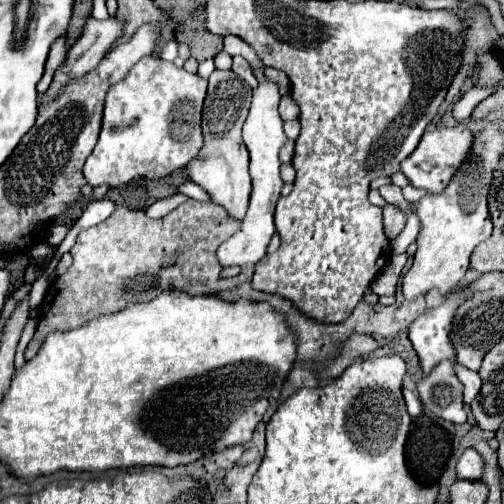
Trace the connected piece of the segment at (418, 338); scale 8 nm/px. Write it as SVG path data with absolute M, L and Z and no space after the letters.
M462 283L446 295L446 301L440 307L422 313L410 325L408 337L420 357L424 375L430 373L432 367L438 365L442 359L456 359L456 349L450 343L450 331L456 309L464 303L466 297L470 297L470 293L466 291L466 283Z

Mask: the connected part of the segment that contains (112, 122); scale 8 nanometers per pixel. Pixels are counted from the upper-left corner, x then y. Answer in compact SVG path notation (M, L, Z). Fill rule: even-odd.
M154 55L142 57L122 81L114 83L108 89L106 103L104 103L104 117L102 129L96 143L96 155L90 155L84 165L84 179L92 185L108 185L118 187L134 177L142 175L146 179L160 179L170 175L176 169L182 169L196 153L202 149L202 131L200 131L200 113L206 95L208 81L200 79L198 75L188 73L184 67L176 67L172 61L164 61ZM176 105L176 137L174 137L174 119L172 111Z

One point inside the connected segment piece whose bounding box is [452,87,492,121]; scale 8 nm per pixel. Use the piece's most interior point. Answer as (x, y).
(464, 107)

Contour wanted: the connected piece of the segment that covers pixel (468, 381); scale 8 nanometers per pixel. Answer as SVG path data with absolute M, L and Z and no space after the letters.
M454 361L454 369L456 369L456 377L460 379L460 383L464 385L464 403L472 403L472 399L476 397L476 393L480 391L480 375L476 371L470 371L468 367L460 365L458 361Z

